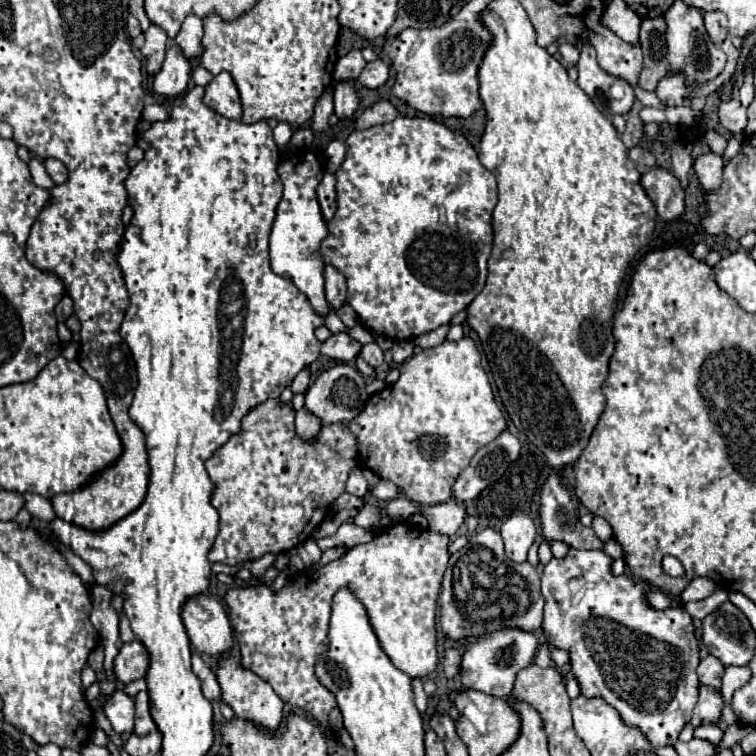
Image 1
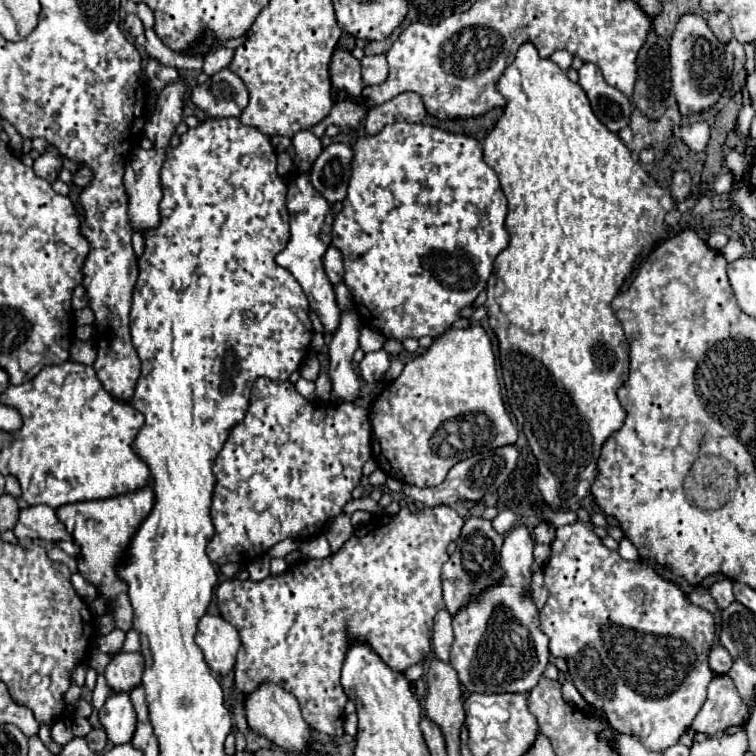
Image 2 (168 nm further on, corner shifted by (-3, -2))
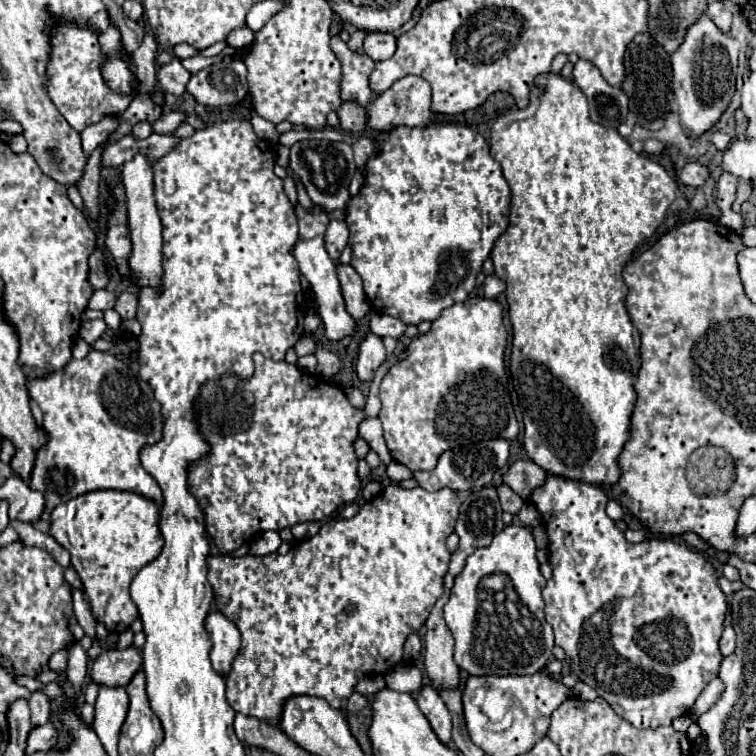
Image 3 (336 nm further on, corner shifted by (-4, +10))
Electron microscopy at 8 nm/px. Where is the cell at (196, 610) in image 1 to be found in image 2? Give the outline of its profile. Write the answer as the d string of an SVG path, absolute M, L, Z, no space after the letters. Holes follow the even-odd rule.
M205 614L199 620L195 642L203 650L205 660L213 672L229 674L233 670L241 640L239 632L227 620L221 616Z

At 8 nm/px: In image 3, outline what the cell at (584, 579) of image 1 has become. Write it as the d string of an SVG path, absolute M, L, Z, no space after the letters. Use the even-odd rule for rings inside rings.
M548 474L546 484L534 490L530 502L542 514L550 540L552 578L542 590L546 622L552 624L556 644L566 652L572 672L636 728L670 726L674 718L688 714L722 662L718 640L726 618L726 596L716 582L716 570L678 540L626 542L614 520L604 512L608 498L598 486Z

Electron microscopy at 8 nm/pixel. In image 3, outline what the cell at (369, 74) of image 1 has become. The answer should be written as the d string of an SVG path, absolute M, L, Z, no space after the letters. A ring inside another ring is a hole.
M372 32L364 40L364 52L374 62L388 60L396 50L396 36L390 32Z

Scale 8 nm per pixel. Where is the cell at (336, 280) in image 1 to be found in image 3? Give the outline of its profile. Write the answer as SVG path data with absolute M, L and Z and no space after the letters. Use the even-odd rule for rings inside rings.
M332 220L328 224L328 230L324 234L324 242L326 242L326 252L328 256L336 262L342 254L342 250L348 244L348 226L342 220Z

